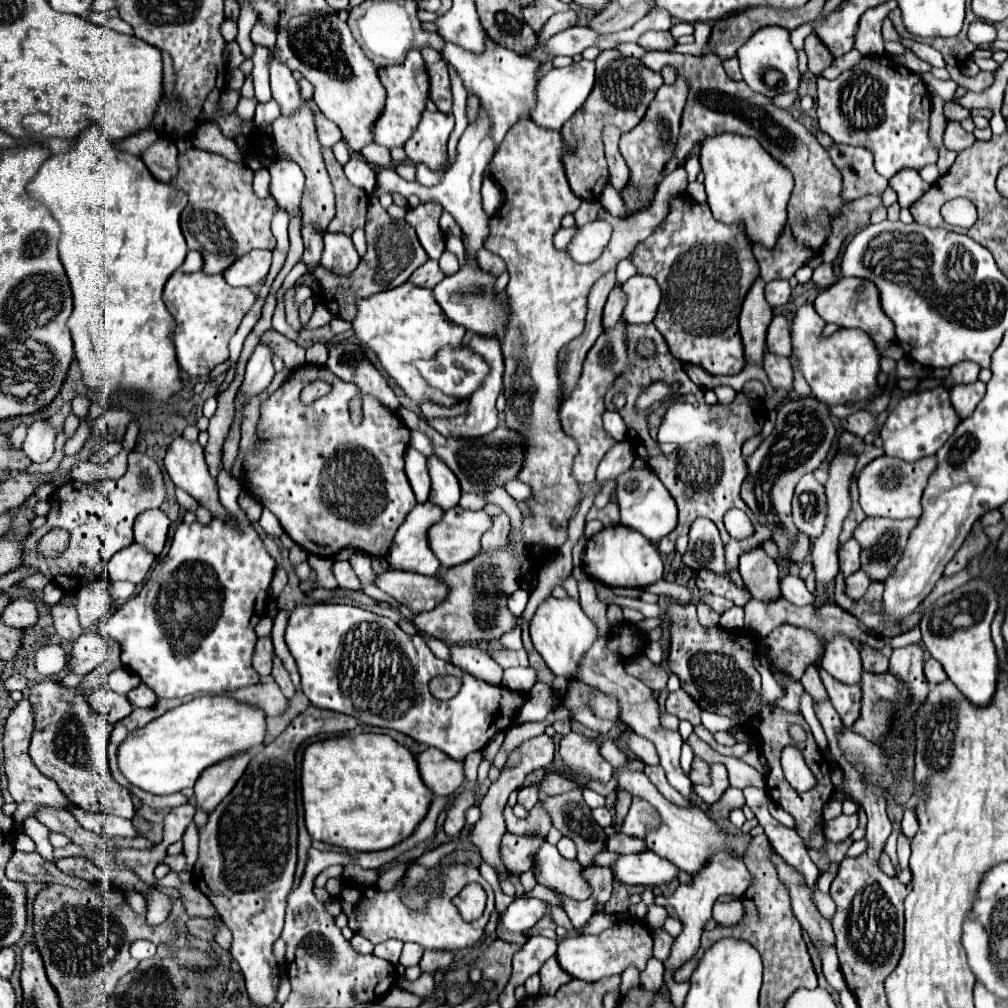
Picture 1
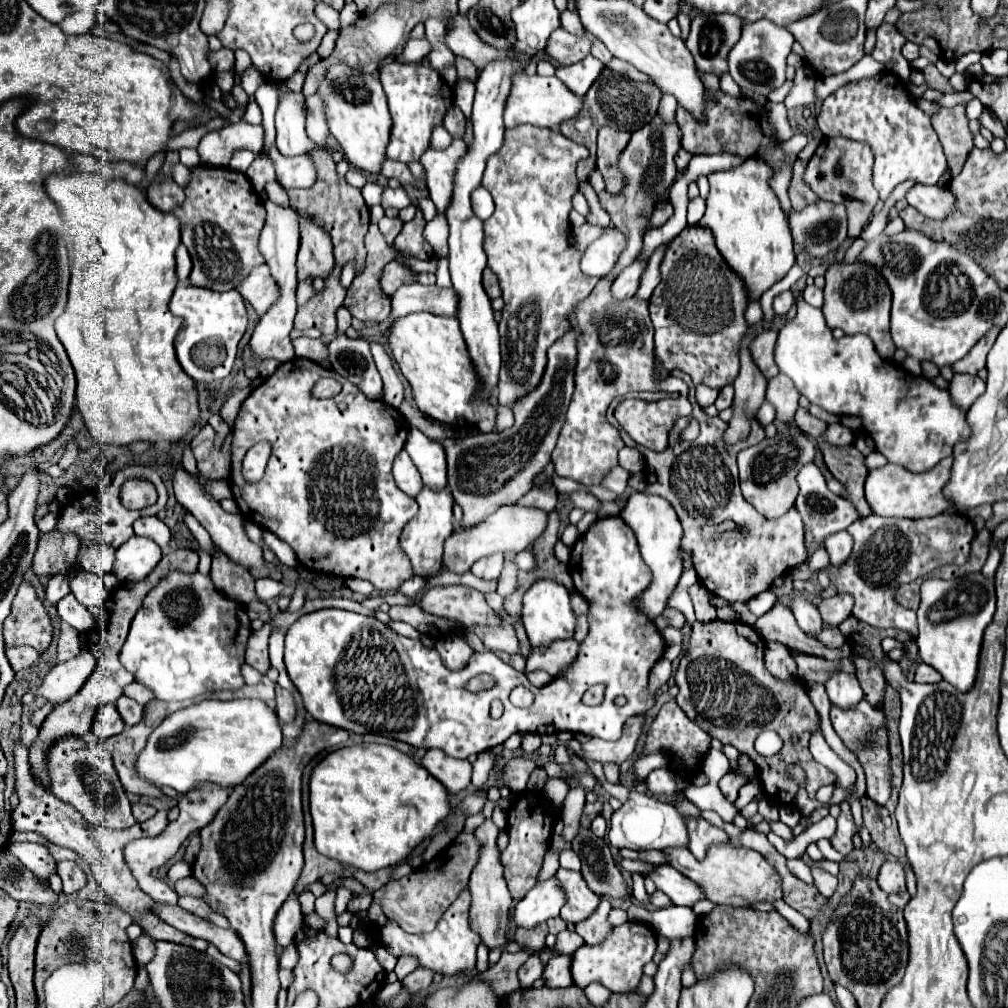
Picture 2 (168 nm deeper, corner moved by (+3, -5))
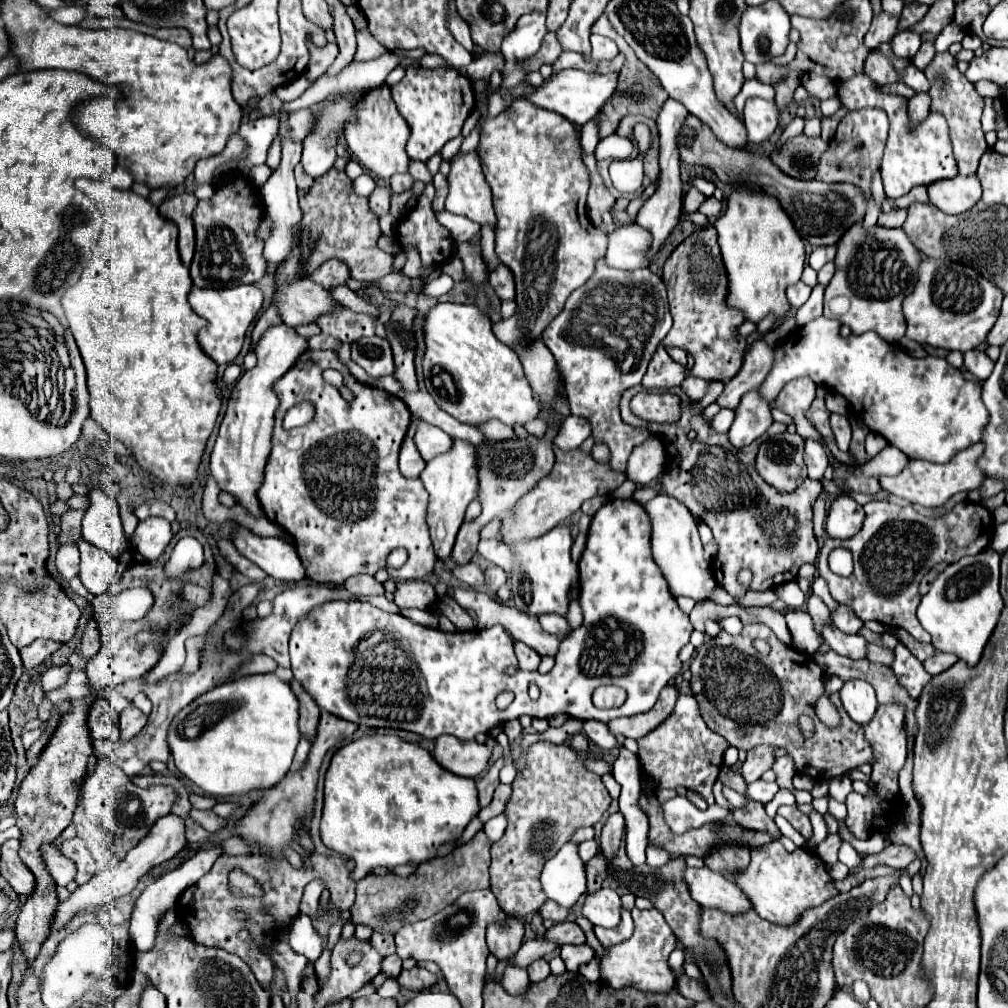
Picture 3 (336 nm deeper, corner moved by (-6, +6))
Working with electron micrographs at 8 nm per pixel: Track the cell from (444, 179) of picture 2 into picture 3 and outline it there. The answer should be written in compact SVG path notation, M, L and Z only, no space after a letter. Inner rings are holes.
M477 151L455 155L451 159L451 171L449 171L447 181L449 181L449 195L447 195L447 201L445 201L447 211L465 215L465 217L469 217L471 221L475 221L479 225L489 223L489 225L495 227L495 213L493 213L493 203L491 203L491 187L485 181Z

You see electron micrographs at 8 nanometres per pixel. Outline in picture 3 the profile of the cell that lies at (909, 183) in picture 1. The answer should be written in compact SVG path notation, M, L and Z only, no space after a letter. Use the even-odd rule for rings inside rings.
M975 175L941 179L927 185L929 201L947 215L957 215L971 209L981 199L981 187Z

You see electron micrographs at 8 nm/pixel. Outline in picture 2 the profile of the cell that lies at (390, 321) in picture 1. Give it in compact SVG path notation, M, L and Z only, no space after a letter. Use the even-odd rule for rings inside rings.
M430 312L408 314L392 324L390 350L412 386L418 408L428 418L448 426L476 428L480 432L494 430L496 408L488 400L486 406L472 404L474 394L478 394L478 374L474 374L474 366L470 366L458 318L436 316Z

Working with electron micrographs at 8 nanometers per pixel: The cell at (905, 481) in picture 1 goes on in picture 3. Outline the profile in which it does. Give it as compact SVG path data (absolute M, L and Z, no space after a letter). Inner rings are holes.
M975 443L963 451L959 451L949 463L943 465L935 465L935 463L927 463L927 461L919 461L919 459L911 459L907 463L907 467L899 473L899 475L883 475L879 477L881 489L903 497L915 505L923 505L923 507L941 507L943 503L947 503L955 493L963 493L963 491L973 491L981 485L981 481L985 479L985 475L979 475L979 467L975 467L975 459L983 453L983 443Z

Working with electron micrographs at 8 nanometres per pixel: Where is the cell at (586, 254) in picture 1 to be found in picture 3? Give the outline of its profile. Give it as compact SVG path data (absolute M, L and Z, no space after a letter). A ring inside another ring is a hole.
M637 223L619 225L609 235L609 247L605 253L605 263L615 269L639 269L645 267L643 253L651 243L651 233Z

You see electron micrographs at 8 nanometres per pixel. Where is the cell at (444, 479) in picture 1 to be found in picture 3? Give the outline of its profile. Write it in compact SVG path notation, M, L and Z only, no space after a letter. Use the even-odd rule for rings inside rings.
M427 421L417 423L417 431L415 431L413 441L425 461L433 459L435 455L443 455L453 447L453 439L445 431L441 431L439 427L435 427Z

